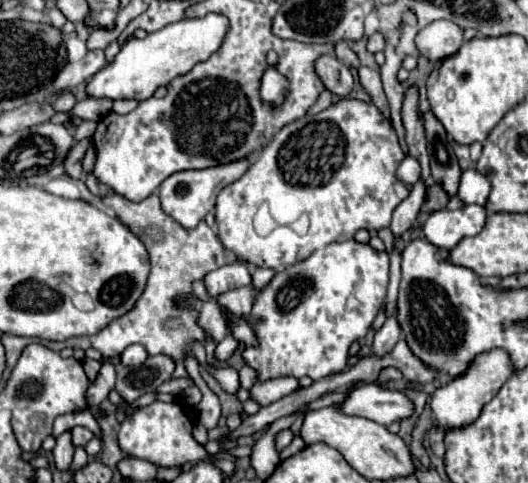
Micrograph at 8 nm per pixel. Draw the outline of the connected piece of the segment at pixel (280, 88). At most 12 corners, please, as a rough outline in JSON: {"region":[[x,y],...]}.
{"region":[[273,67],[261,79],[261,97],[281,103],[287,81]]}

